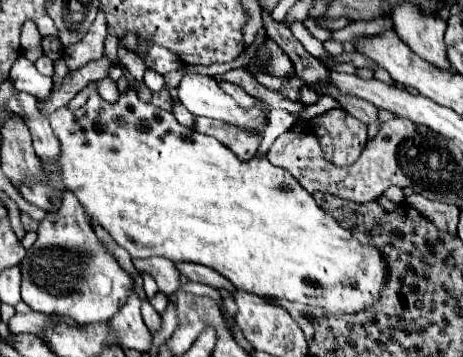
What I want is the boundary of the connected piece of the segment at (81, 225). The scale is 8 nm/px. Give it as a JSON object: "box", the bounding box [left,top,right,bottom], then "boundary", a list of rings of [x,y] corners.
{"box":[19,193,133,325],"boundary":[[[67,193],[67,197],[63,199],[63,209],[59,209],[59,213],[47,213],[47,217],[41,221],[37,229],[37,235],[37,241],[31,249],[27,249],[27,255],[19,265],[23,301],[33,311],[71,317],[79,325],[109,321],[119,311],[119,305],[123,305],[123,297],[127,297],[127,289],[133,287],[133,281],[119,267],[115,257],[101,247],[91,223],[83,213],[83,207],[79,205],[79,201],[75,201],[75,197],[71,197],[71,193]]]}

